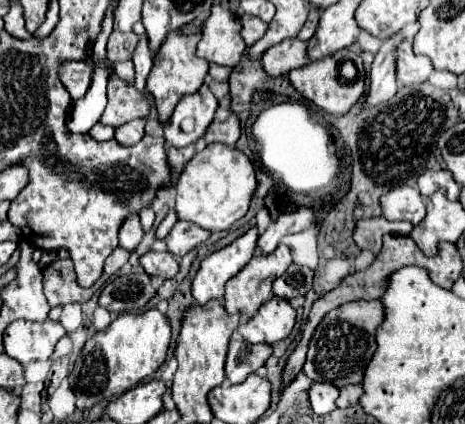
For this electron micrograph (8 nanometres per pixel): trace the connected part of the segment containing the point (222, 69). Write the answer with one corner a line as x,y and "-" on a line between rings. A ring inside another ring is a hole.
209,64
209,76
219,80
219,82
225,82
229,80
229,74
231,74
231,68
229,66
215,66
215,64

